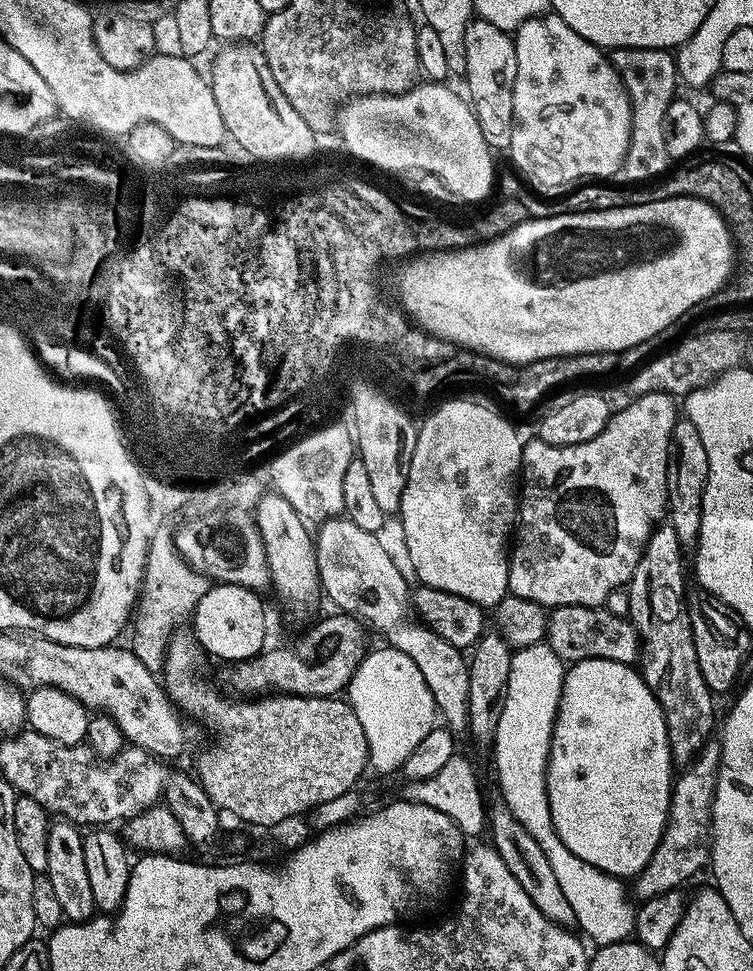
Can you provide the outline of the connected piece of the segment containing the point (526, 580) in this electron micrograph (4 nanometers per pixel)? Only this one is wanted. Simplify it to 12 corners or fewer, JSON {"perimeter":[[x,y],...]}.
{"perimeter":[[678,404],[525,443],[511,595],[599,608],[670,508]]}

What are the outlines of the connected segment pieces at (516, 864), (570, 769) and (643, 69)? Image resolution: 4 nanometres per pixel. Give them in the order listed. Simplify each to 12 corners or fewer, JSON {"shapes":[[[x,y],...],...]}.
{"shapes":[[[503,803],[486,816],[490,840],[530,902],[575,925],[542,846]],[[631,664],[564,674],[546,792],[582,862],[639,876],[668,824],[664,711]],[[618,48],[610,59],[632,103],[622,176],[670,168],[664,119],[678,96],[675,55]]]}

